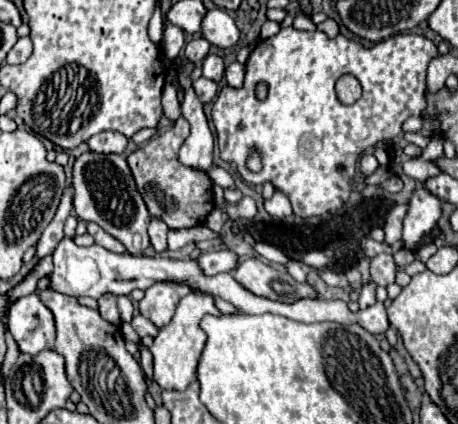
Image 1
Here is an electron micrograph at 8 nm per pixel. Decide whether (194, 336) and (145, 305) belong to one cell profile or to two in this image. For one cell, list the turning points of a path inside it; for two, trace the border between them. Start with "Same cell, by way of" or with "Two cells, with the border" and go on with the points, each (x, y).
Two cells, with the border (159, 329), (170, 323), (180, 300), (194, 291)

